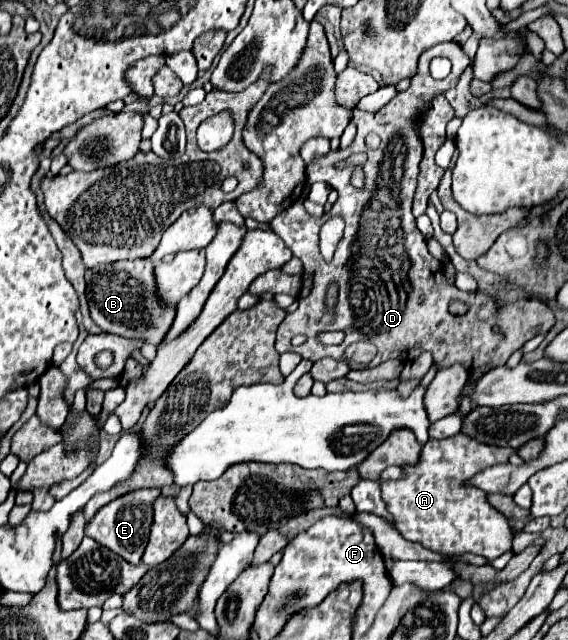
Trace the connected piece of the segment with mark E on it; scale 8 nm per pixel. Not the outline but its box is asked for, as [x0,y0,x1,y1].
[85,488,159,564]

